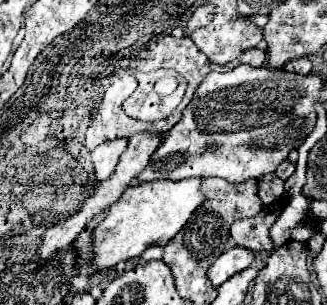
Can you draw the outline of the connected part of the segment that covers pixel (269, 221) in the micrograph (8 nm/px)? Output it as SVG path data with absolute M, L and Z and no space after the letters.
M279 200L279 202L263 208L259 212L259 216L255 216L255 218L233 222L229 228L231 238L237 242L237 246L243 246L247 250L271 252L273 242L269 236L269 228L277 222L281 210L283 210L283 202Z

